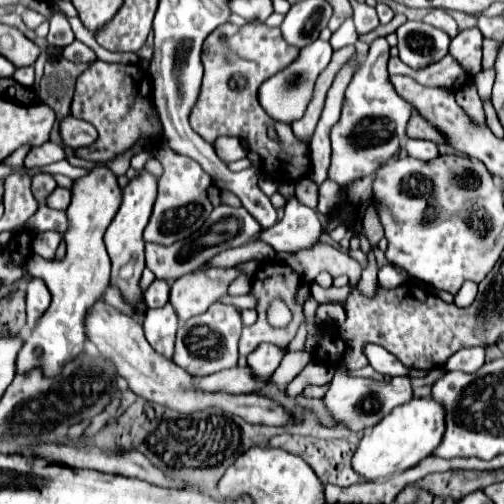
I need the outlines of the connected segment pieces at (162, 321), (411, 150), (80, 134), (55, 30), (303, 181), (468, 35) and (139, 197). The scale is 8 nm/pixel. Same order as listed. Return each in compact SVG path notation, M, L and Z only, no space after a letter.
M167 302L167 306L163 306L159 310L147 312L147 318L143 324L147 342L155 348L155 352L165 356L167 360L171 360L171 354L175 348L177 324L179 324L177 314L169 302Z
M407 138L405 150L407 150L409 156L413 156L417 160L433 160L433 158L439 156L437 144L429 142L429 140L413 140L413 138Z
M69 116L61 122L61 138L65 146L77 150L77 148L91 146L97 140L97 132L89 122Z
M51 2L49 8L51 8L51 18L49 18L51 30L49 30L49 36L47 36L47 44L57 46L57 48L69 46L75 40L75 36L73 36L73 30L69 26L67 16L63 14L63 10L55 2Z
M308 177L301 178L295 185L295 194L299 202L315 209L318 204L318 185Z
M469 28L469 30L461 30L453 40L451 40L451 48L449 54L463 64L463 68L475 76L481 70L481 44L483 44L483 34L479 32L479 28Z
M145 168L139 170L139 176L129 180L129 184L123 188L123 202L119 212L115 214L111 226L105 232L105 246L111 258L111 284L117 286L123 296L129 300L129 304L137 304L137 298L141 294L139 290L139 278L145 268L143 258L143 228L147 226L147 220L151 216L153 202L157 198L157 176L149 174Z

